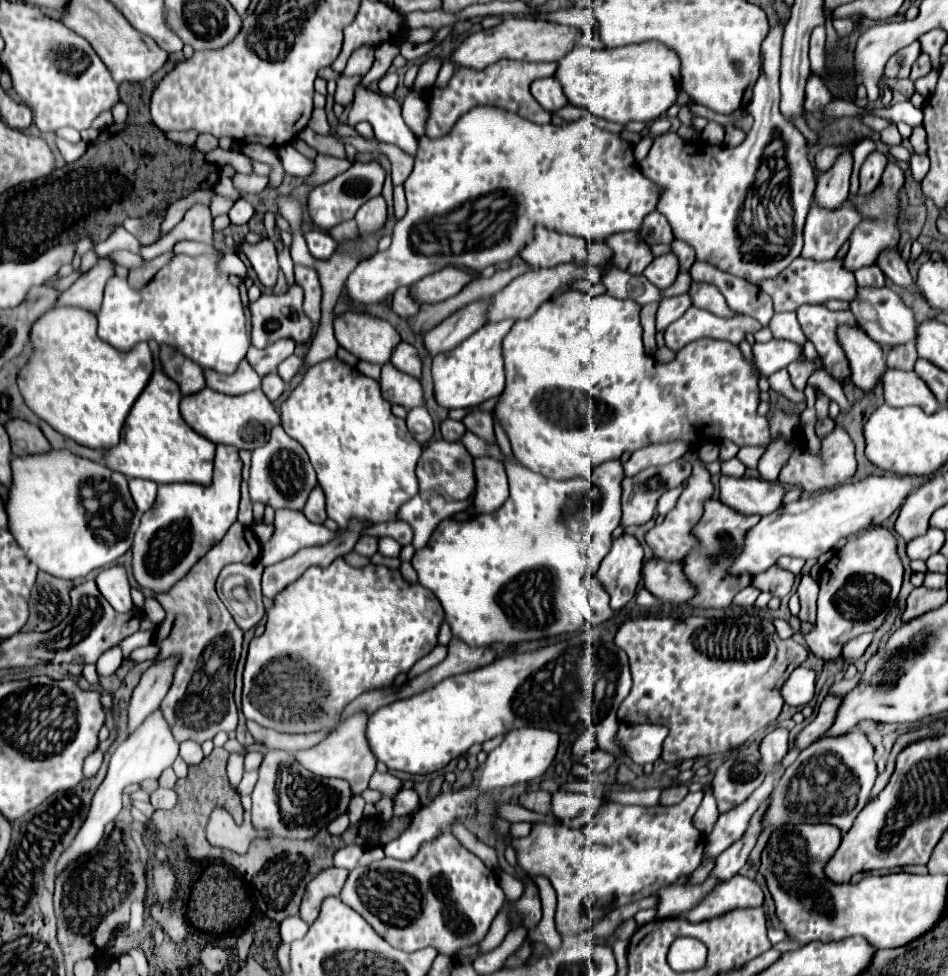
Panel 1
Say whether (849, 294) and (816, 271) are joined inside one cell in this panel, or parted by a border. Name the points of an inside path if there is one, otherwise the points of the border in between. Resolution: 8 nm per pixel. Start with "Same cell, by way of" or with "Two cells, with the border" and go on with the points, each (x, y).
Same cell, by way of (829, 290)

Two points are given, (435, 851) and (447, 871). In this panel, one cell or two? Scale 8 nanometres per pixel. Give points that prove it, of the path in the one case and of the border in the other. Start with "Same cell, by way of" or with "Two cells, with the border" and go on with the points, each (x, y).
Same cell, by way of (445, 864)

